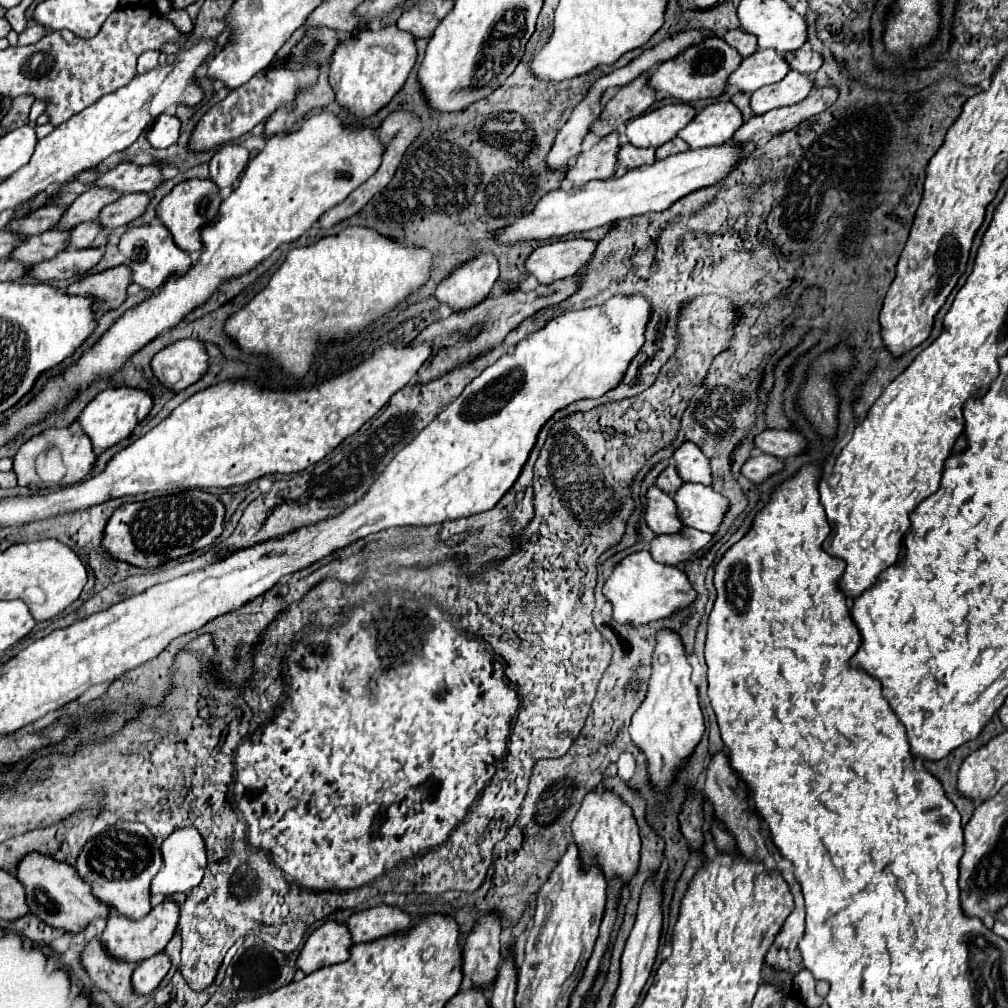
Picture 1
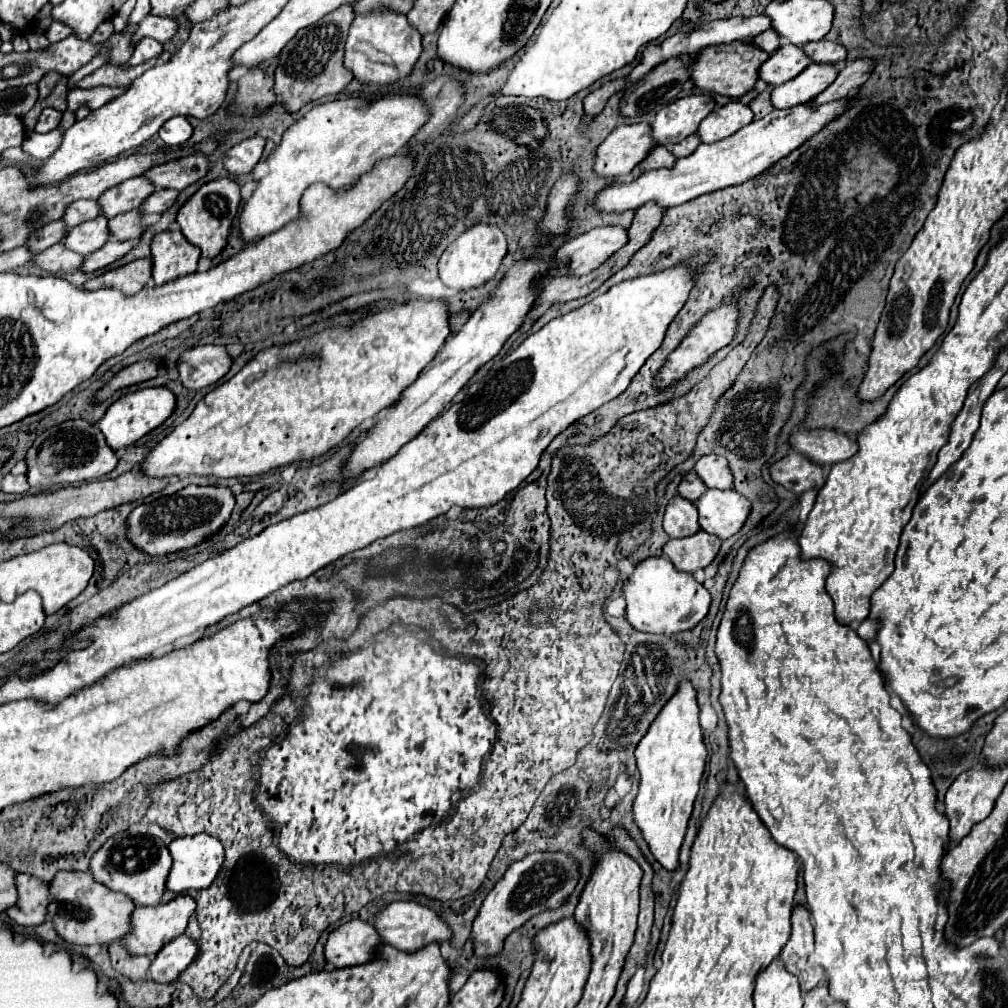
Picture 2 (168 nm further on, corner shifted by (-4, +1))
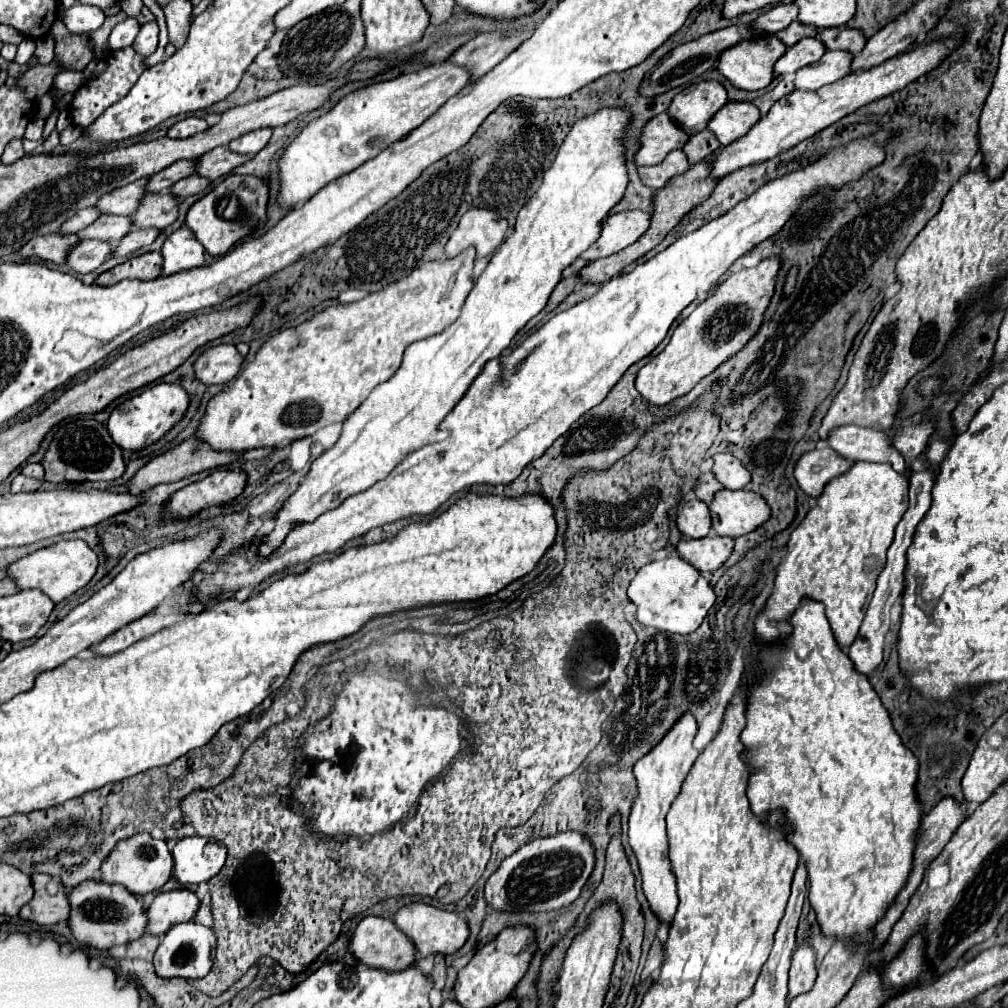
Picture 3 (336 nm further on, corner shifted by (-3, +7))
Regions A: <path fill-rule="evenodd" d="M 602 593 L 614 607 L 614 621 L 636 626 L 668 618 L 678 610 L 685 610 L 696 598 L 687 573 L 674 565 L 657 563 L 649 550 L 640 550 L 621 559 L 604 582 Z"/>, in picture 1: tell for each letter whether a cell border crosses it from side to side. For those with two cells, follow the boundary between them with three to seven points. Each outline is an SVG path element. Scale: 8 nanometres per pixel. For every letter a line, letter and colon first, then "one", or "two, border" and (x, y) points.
A: one

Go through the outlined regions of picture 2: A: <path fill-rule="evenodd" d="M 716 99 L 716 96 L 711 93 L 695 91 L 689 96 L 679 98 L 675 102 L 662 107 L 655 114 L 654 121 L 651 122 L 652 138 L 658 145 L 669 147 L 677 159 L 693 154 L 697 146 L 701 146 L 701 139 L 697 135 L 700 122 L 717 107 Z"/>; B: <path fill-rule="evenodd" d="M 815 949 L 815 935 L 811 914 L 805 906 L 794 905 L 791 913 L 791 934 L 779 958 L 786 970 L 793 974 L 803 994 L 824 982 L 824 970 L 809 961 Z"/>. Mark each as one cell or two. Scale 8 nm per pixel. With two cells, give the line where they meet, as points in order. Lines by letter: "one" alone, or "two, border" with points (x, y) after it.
A: two, border (696, 134), (693, 133), (669, 147)
B: one

